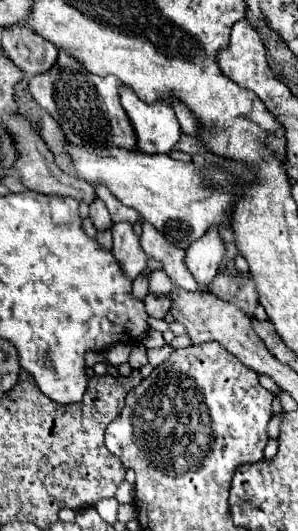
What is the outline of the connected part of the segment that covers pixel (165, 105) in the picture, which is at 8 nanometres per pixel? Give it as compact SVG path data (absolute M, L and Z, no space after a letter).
M124 84L120 86L120 100L134 126L140 152L166 154L174 148L180 136L180 124L168 100L146 104Z

